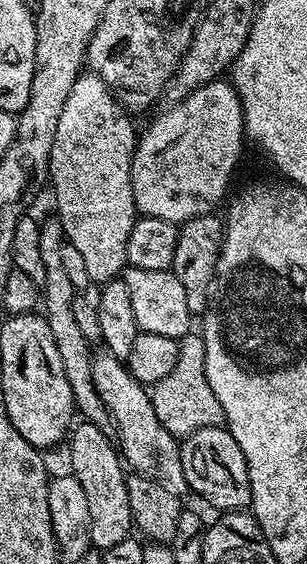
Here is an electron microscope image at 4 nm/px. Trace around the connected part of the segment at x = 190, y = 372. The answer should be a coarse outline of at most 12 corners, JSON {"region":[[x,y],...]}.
{"region":[[203,337],[178,342],[175,369],[152,384],[174,437],[224,424]]}

